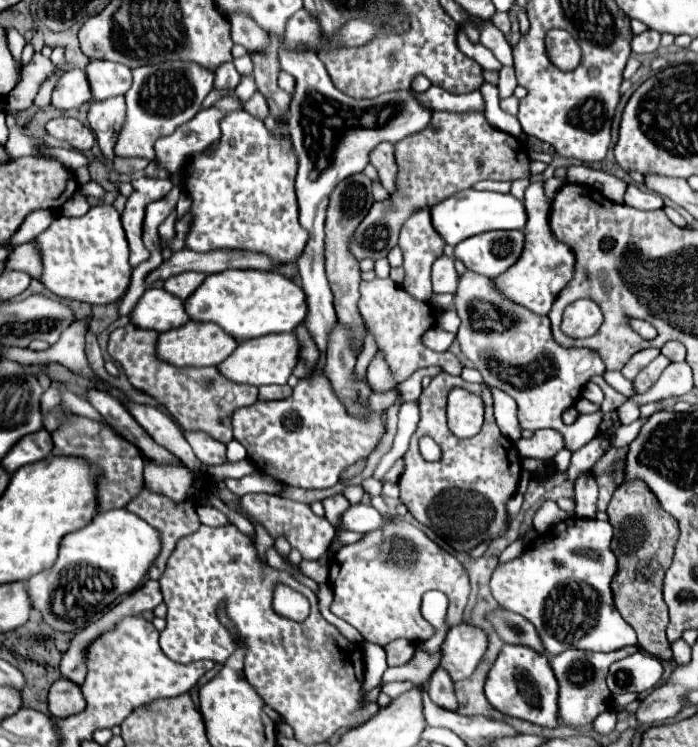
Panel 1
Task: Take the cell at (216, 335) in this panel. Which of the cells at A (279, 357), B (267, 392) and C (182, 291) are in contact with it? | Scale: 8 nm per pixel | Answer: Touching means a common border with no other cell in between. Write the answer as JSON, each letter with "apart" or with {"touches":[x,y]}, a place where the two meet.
{"A":{"touches":[228,355]},"B":"apart","C":"apart"}

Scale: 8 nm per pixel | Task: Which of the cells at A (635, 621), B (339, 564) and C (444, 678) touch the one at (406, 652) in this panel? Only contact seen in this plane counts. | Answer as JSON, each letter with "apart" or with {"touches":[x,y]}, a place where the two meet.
{"A":"apart","B":{"touches":[405,638]},"C":"apart"}

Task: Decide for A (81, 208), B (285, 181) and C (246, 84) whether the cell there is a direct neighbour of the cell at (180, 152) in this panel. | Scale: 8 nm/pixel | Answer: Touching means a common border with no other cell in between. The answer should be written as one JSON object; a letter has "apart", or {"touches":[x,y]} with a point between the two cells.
{"A":"apart","B":{"touches":[222,118]},"C":{"touches":[237,98]}}

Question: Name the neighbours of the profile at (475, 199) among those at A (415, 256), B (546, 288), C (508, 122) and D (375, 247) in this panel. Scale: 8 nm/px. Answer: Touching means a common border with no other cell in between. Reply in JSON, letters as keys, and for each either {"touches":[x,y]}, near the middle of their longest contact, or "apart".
{"A":{"touches":[434,228]},"B":{"touches":[526,214]},"C":"apart","D":{"touches":[451,195]}}

